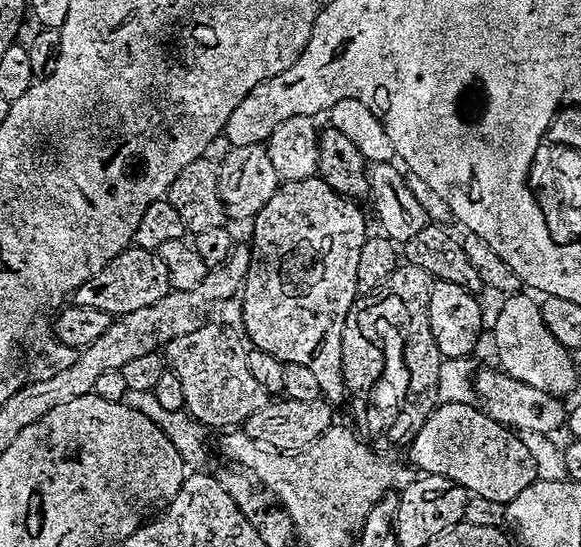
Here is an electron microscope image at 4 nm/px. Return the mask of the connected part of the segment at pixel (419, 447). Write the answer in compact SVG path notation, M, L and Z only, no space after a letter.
M457 403L454 411L456 415L429 414L420 432L410 441L412 459L423 474L441 475L462 485L472 495L505 505L518 497L526 485L536 482L536 459L515 430L494 421L476 405Z

